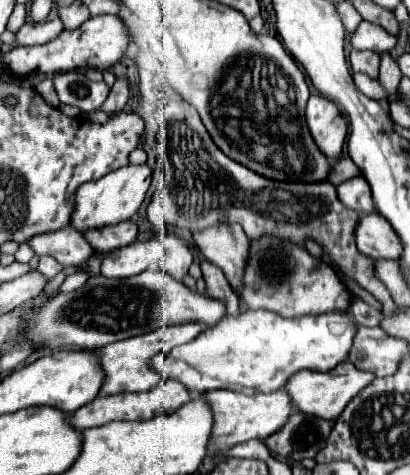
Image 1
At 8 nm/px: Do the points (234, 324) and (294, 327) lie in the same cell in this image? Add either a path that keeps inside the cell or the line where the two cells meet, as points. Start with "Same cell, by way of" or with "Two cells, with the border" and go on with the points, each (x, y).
Same cell, by way of (239, 336)

